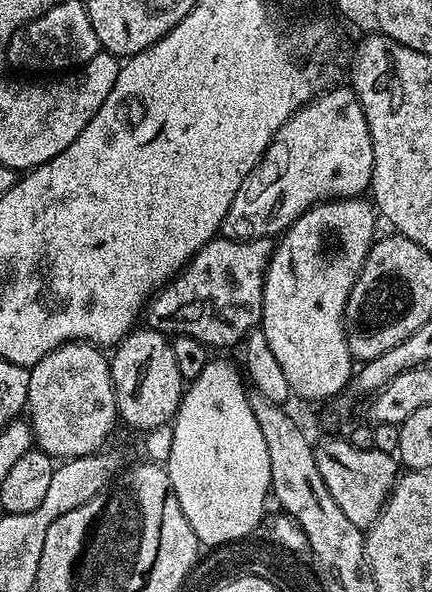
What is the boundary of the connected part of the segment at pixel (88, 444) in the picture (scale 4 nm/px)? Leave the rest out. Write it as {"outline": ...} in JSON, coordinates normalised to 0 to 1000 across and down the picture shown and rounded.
{"outline":[[[192,574],[146,578],[65,627],[63,704],[81,752],[123,777],[220,767],[273,720],[255,605],[234,586]]]}

